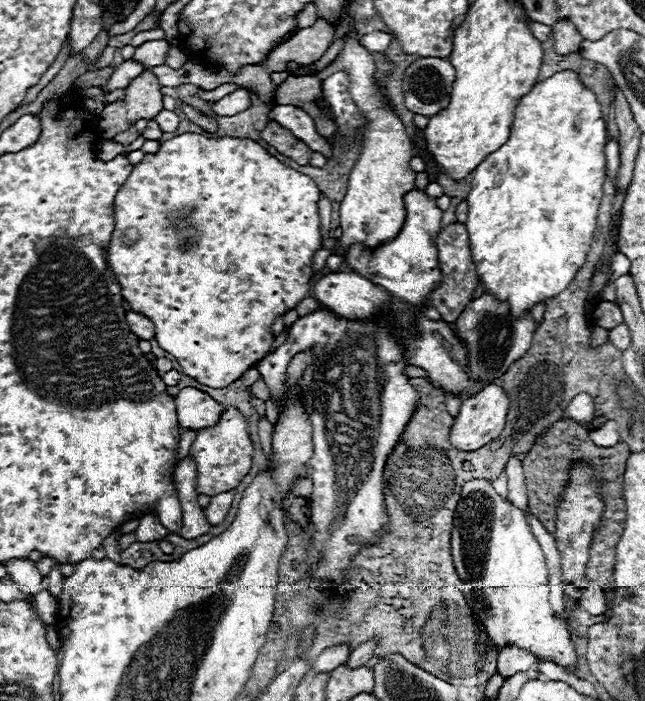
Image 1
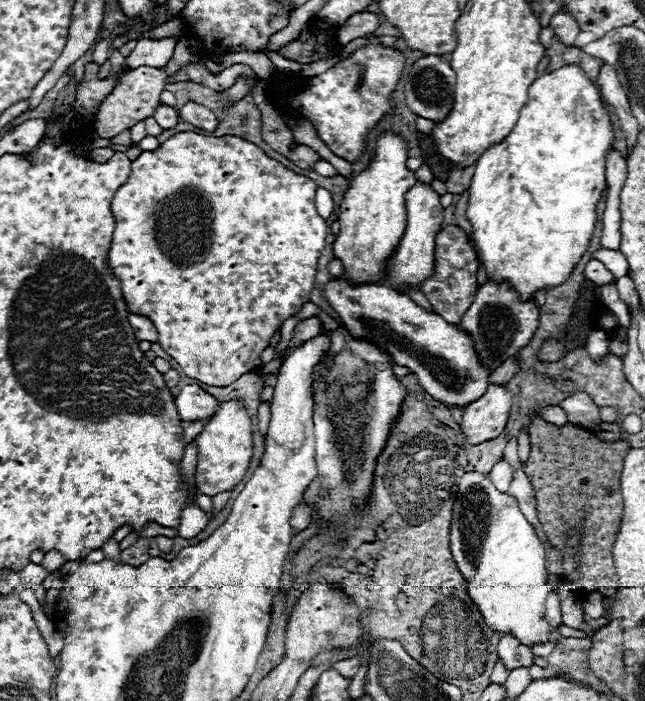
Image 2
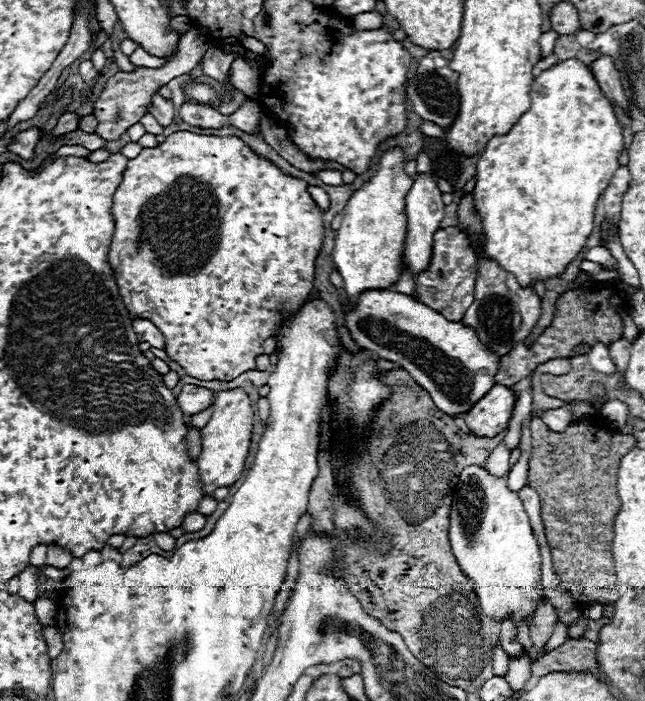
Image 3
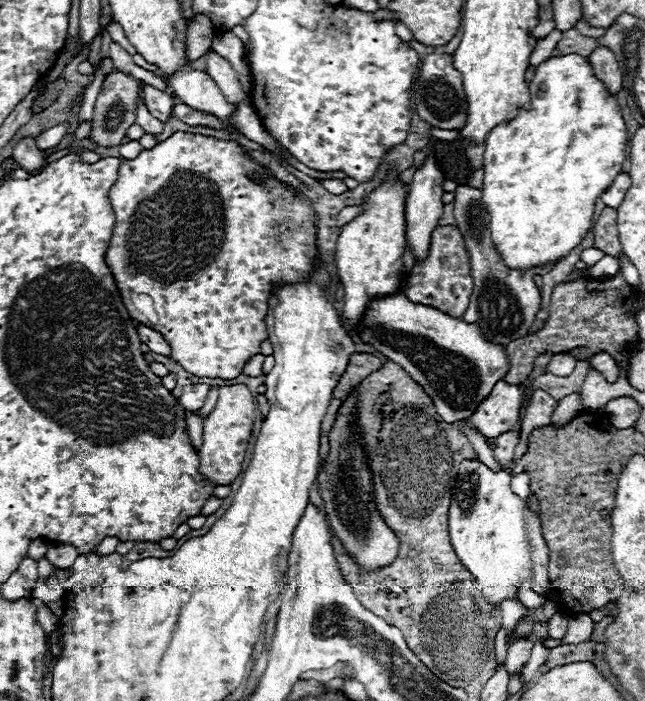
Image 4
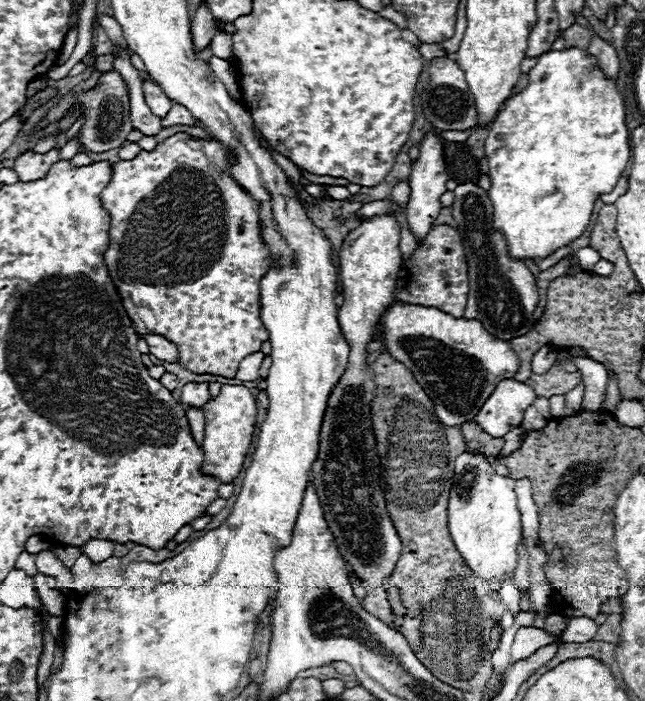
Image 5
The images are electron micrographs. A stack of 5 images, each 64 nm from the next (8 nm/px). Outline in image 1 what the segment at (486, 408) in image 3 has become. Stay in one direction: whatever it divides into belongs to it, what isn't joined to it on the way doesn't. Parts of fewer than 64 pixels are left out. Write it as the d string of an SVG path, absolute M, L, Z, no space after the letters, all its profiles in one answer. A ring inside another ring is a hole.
M488 384L480 394L476 394L474 398L464 398L462 406L460 406L460 414L456 416L456 422L452 426L452 444L460 450L478 450L482 448L486 442L494 440L500 436L500 432L504 430L506 424L506 414L510 408L510 398L508 394L496 386L496 384Z

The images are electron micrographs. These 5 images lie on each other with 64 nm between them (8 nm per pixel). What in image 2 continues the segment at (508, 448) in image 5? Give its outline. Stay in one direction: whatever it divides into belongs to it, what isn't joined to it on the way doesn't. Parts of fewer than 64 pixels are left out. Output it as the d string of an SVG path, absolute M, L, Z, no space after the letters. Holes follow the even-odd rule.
M502 456L496 464L494 464L494 468L488 472L488 478L494 482L494 486L498 486L498 490L502 490L502 492L506 492L506 482L508 482L508 462L506 462L506 458Z

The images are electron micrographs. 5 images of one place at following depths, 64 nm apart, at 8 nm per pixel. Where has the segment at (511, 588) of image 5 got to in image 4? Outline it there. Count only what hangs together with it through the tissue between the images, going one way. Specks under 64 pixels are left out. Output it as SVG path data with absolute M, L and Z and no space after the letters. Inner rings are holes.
M508 598L508 600L502 602L502 616L504 616L502 618L502 626L510 632L514 628L514 624L522 616L526 616L526 608L524 608L524 604L518 598Z

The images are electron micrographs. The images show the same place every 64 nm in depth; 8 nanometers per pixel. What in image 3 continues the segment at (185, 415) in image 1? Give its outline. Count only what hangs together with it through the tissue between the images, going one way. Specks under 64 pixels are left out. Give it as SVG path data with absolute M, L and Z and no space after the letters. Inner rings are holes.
M186 384L176 400L186 416L194 416L194 414L202 412L214 398L212 398L212 392L208 388Z

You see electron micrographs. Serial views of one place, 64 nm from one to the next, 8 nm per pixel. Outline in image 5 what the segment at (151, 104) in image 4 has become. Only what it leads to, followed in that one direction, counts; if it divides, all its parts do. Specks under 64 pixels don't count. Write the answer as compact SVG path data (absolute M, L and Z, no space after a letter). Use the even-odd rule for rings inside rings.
M144 80L144 98L146 98L146 104L150 106L150 110L154 114L158 114L160 118L164 118L168 114L168 110L172 108L174 102L170 102L170 98L166 98L166 94L162 92L162 88L150 80Z

